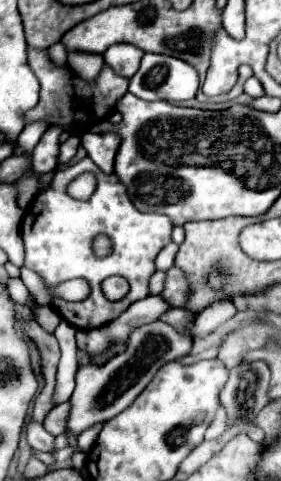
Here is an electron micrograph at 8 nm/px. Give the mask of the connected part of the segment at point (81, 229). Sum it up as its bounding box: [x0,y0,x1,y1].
[21,156,174,328]

